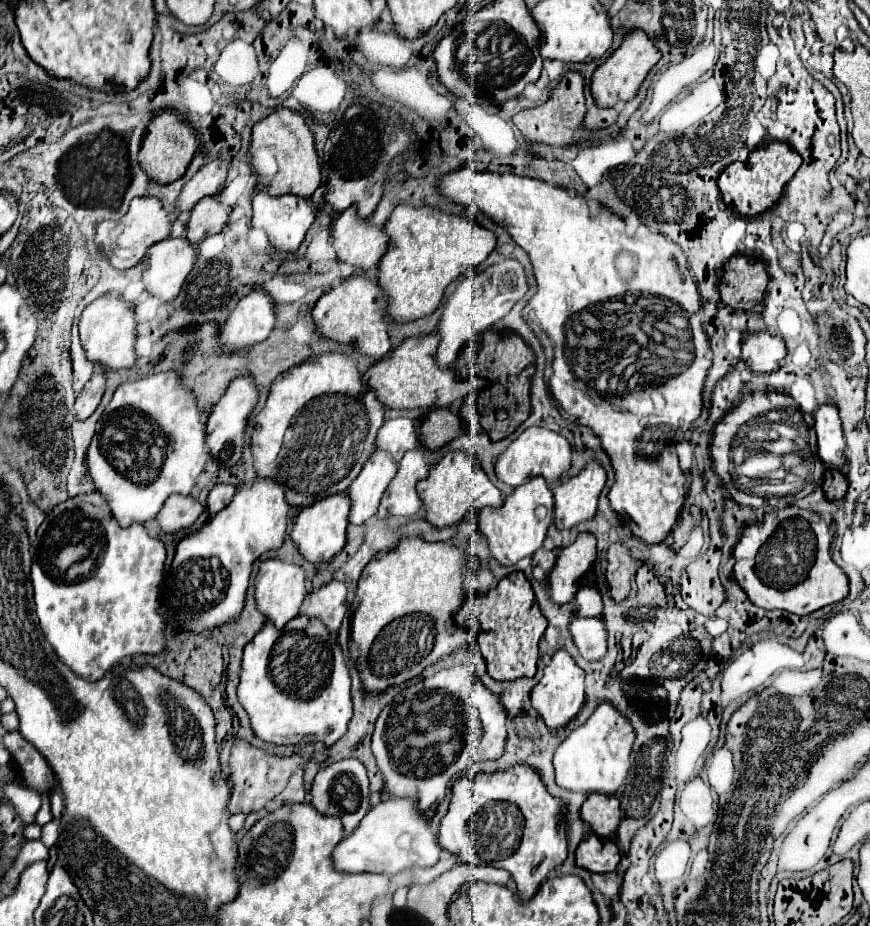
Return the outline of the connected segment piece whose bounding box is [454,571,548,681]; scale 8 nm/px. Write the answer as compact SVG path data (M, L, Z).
M514 571L488 593L468 596L460 611L454 615L455 623L459 627L465 622L464 605L472 609L472 615L480 623L478 647L486 659L490 677L494 677L496 681L534 677L538 663L538 641L544 635L548 621L540 613L536 595L526 575L522 571Z

